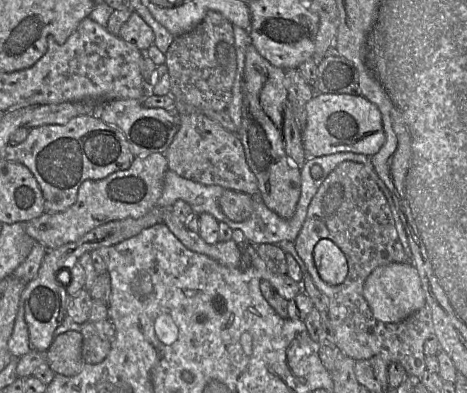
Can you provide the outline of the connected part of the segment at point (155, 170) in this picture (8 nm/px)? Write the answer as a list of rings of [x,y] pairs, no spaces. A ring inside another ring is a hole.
[[[163,153],[137,156],[131,166],[100,180],[85,180],[76,202],[59,213],[43,213],[25,224],[26,233],[47,250],[75,242],[92,229],[110,221],[140,218],[152,210],[161,197],[168,162]]]

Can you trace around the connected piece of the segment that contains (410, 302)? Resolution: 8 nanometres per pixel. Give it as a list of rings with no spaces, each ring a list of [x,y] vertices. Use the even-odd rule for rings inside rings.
[[[390,263],[376,268],[366,279],[363,296],[374,317],[384,323],[399,323],[426,306],[417,269],[411,263]]]

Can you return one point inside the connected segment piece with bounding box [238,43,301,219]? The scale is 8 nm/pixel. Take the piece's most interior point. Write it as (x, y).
(264, 93)

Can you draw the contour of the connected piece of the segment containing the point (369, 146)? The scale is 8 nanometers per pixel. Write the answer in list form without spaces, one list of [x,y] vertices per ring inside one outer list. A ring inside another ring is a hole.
[[[314,93],[306,104],[307,124],[301,131],[307,157],[338,152],[375,155],[386,140],[378,107],[362,95]]]

